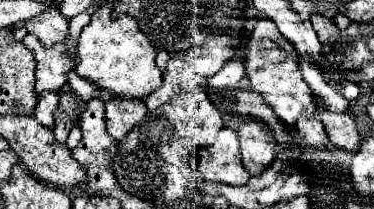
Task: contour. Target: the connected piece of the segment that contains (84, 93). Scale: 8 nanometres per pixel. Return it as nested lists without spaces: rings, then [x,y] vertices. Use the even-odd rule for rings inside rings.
[[[72,69],[72,71],[68,71],[68,85],[72,87],[72,91],[74,91],[82,101],[100,99],[100,101],[104,101],[104,103],[106,103],[106,101],[116,99],[116,95],[112,95],[112,93],[108,93],[108,91],[104,91],[104,89],[96,87],[96,85],[94,85],[94,83],[90,83],[88,79],[78,77],[74,69]]]

